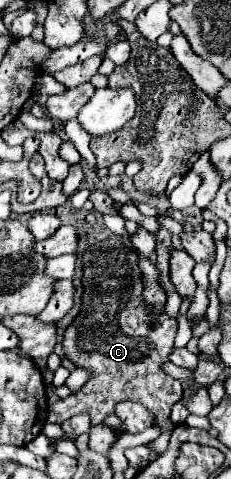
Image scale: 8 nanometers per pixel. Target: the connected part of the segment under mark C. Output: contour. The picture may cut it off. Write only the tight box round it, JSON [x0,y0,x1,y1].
[46,237,182,431]

